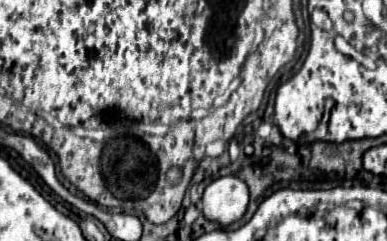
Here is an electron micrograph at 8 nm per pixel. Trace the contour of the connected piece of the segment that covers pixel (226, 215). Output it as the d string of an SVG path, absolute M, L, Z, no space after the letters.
M236 175L214 179L200 199L200 209L206 219L220 225L230 225L246 213L248 207L248 185Z

